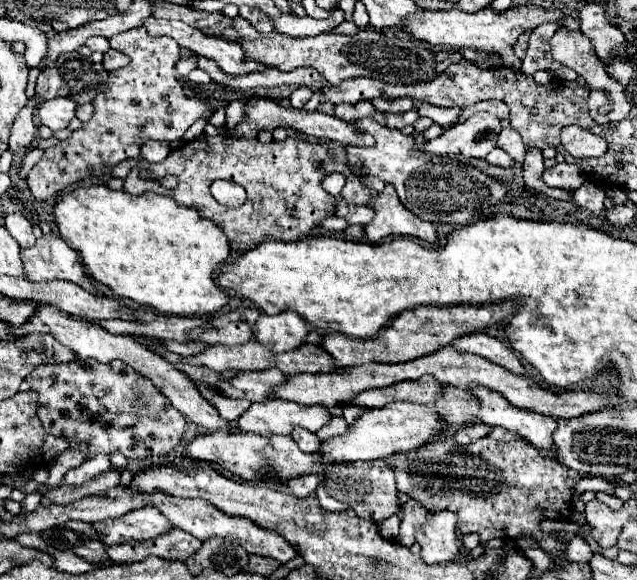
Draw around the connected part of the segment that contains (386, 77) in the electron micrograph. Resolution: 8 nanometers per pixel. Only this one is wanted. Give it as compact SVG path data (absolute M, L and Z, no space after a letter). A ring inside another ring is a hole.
M234 17L232 27L238 31L238 39L242 39L242 43L238 45L244 49L246 59L254 59L256 63L276 67L278 71L314 67L332 85L338 85L340 81L350 77L372 77L386 83L418 83L418 81L430 79L436 65L434 53L418 47L418 41L384 37L382 33L370 31L370 29L360 31L356 35L322 33L318 37L294 39L278 31L262 35L242 17Z

